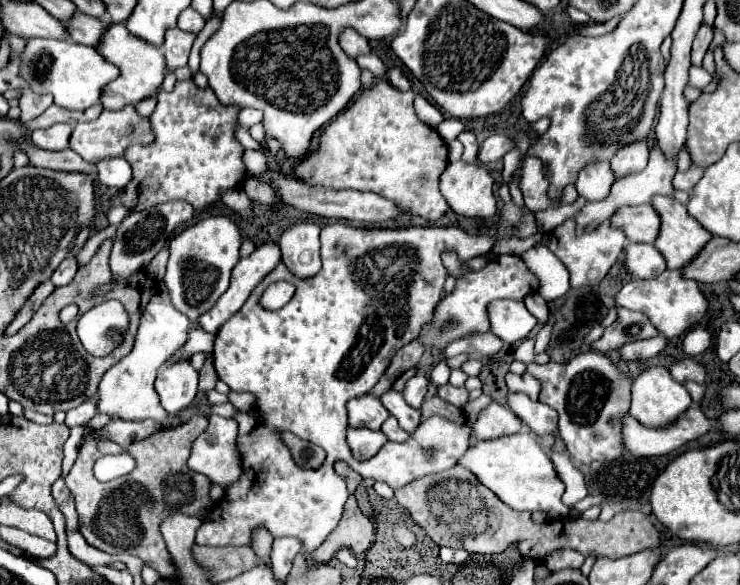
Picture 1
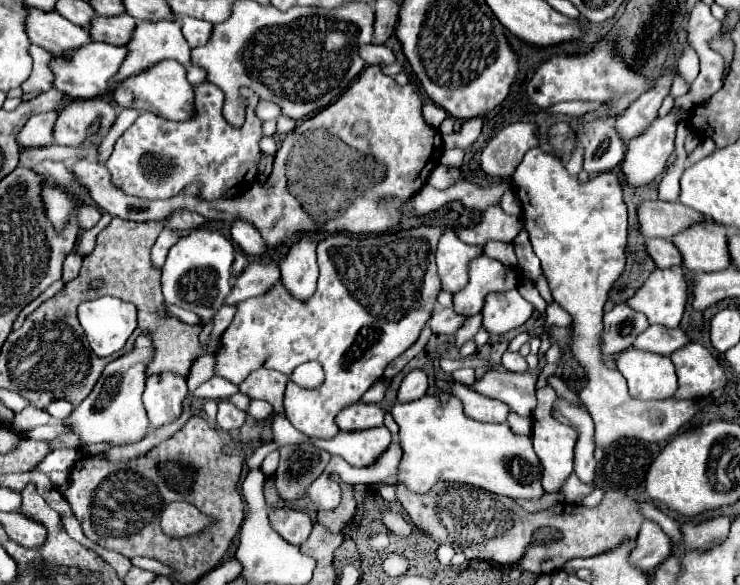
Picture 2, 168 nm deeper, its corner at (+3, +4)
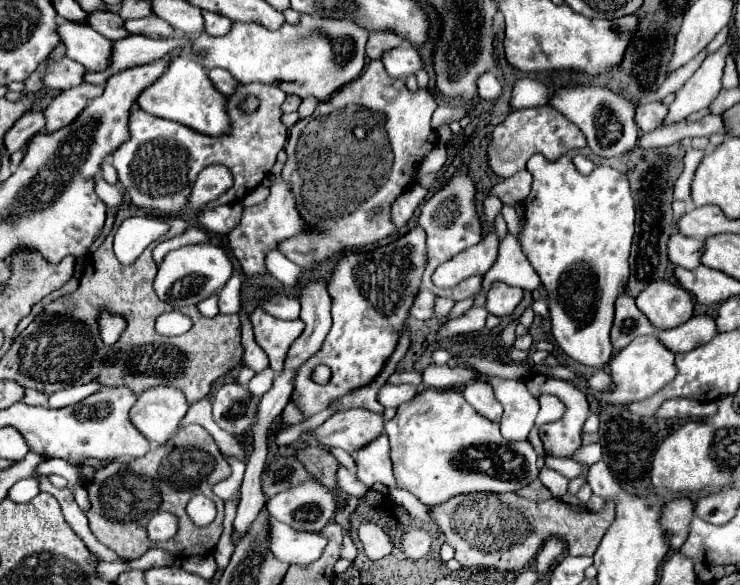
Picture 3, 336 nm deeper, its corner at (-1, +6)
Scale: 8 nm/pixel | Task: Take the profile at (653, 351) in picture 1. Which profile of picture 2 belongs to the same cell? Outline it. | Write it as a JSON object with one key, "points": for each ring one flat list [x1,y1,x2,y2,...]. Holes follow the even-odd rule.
{"points":[[650,326,644,334,640,334,634,340,634,348,662,356,668,356,686,344,688,344,688,336,680,328,670,330,664,326]]}

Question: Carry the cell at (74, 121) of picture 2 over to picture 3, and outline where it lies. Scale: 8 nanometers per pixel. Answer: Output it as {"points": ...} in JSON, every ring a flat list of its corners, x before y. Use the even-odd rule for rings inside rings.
{"points":[[80,84,76,88,68,88,60,92,44,110,46,118,46,132,52,132,56,128,62,128,76,120,76,116,86,108,86,104,100,96,104,90,104,84]]}

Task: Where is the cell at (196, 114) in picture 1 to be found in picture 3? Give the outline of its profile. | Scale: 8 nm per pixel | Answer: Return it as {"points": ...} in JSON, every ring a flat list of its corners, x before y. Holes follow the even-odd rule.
{"points":[[240,84,236,94,228,96,228,114,232,120,232,128,226,136,220,138,198,134,178,122,156,118,140,108,134,108,130,116,132,138,128,140,128,144,122,144,112,154,112,166,116,168,118,180,128,192,130,204,166,216,180,216,186,210,196,174,208,164,224,164,234,174,234,186,224,192,216,202,208,204,206,210,242,200,270,174,278,152,286,144,288,126,282,124,280,108,284,100,286,94,276,86],[246,96,258,98,258,108,254,112,244,112,240,108]]}

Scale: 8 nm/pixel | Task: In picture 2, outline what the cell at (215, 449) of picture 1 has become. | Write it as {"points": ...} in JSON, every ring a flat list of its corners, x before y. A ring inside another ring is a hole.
{"points":[[218,402,216,422,218,422,218,426,222,430,226,430,226,432,238,430,244,424,244,418,246,418,246,412,238,410,234,404,230,404,230,402]]}

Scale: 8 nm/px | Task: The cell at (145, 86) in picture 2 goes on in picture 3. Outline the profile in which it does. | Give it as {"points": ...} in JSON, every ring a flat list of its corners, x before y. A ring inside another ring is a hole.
{"points":[[188,56,176,58,170,68,160,76,160,80,156,80,138,96,138,106,142,110,166,120,180,122,206,136,224,136,224,132,230,130,226,104,226,96,214,88,212,80,208,78,208,72]]}

